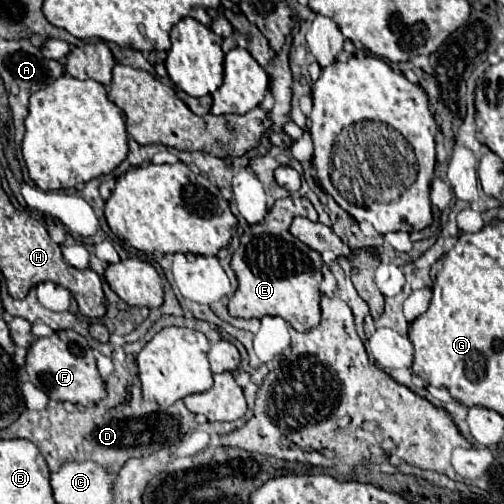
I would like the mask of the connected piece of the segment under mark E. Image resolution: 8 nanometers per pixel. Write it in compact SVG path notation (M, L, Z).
M286 197L274 201L262 223L248 227L242 233L240 245L232 255L232 269L238 277L238 289L228 303L232 317L282 317L302 333L320 323L320 283L324 263L318 251L312 251L290 233L290 223L296 215L318 221L316 211L306 197Z

